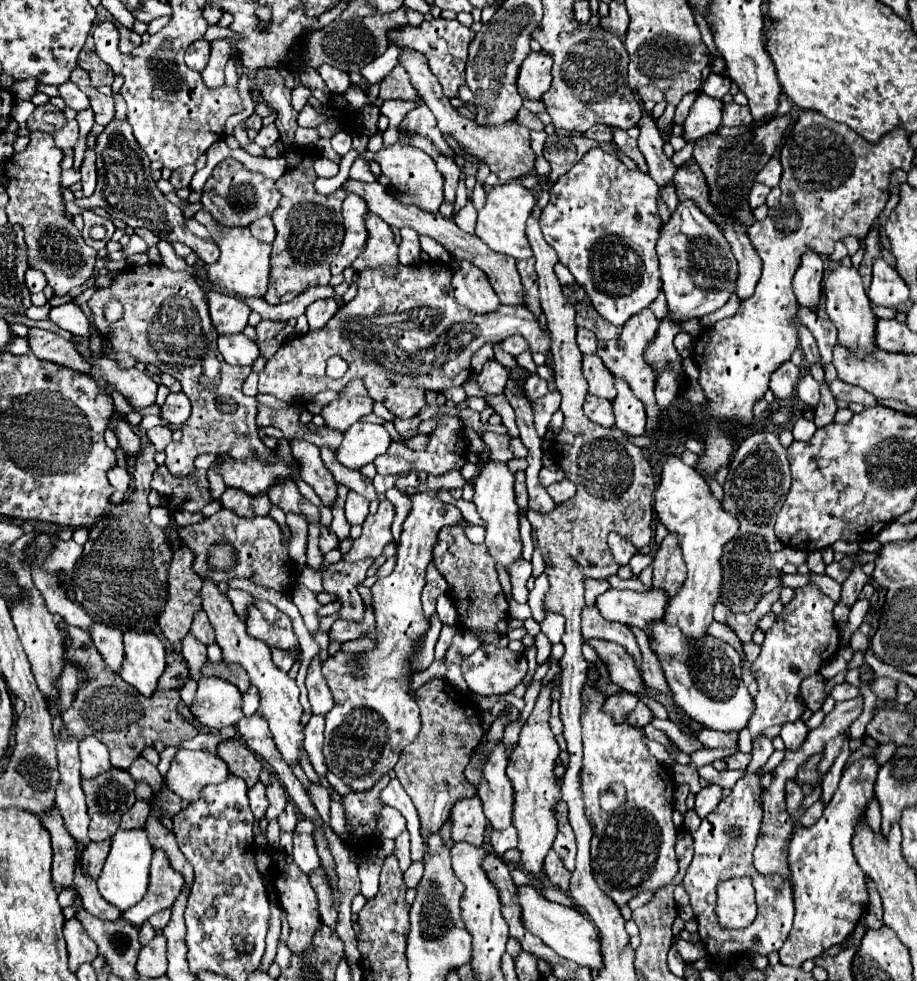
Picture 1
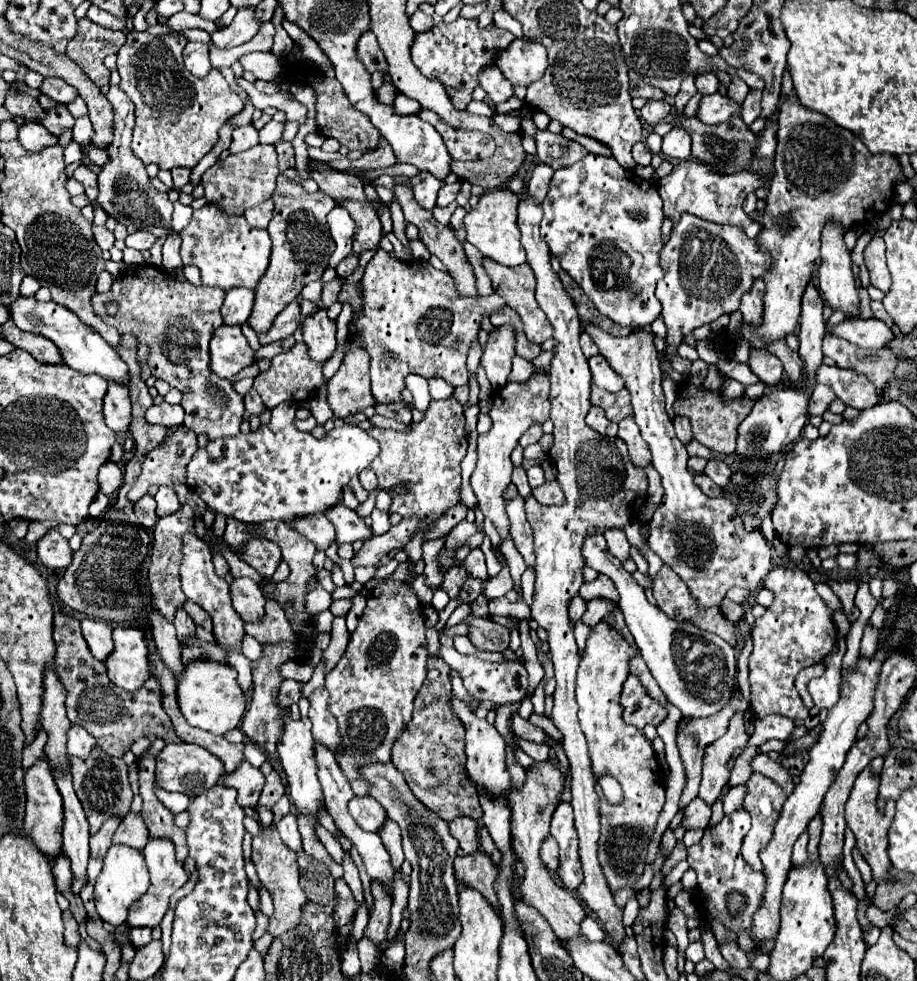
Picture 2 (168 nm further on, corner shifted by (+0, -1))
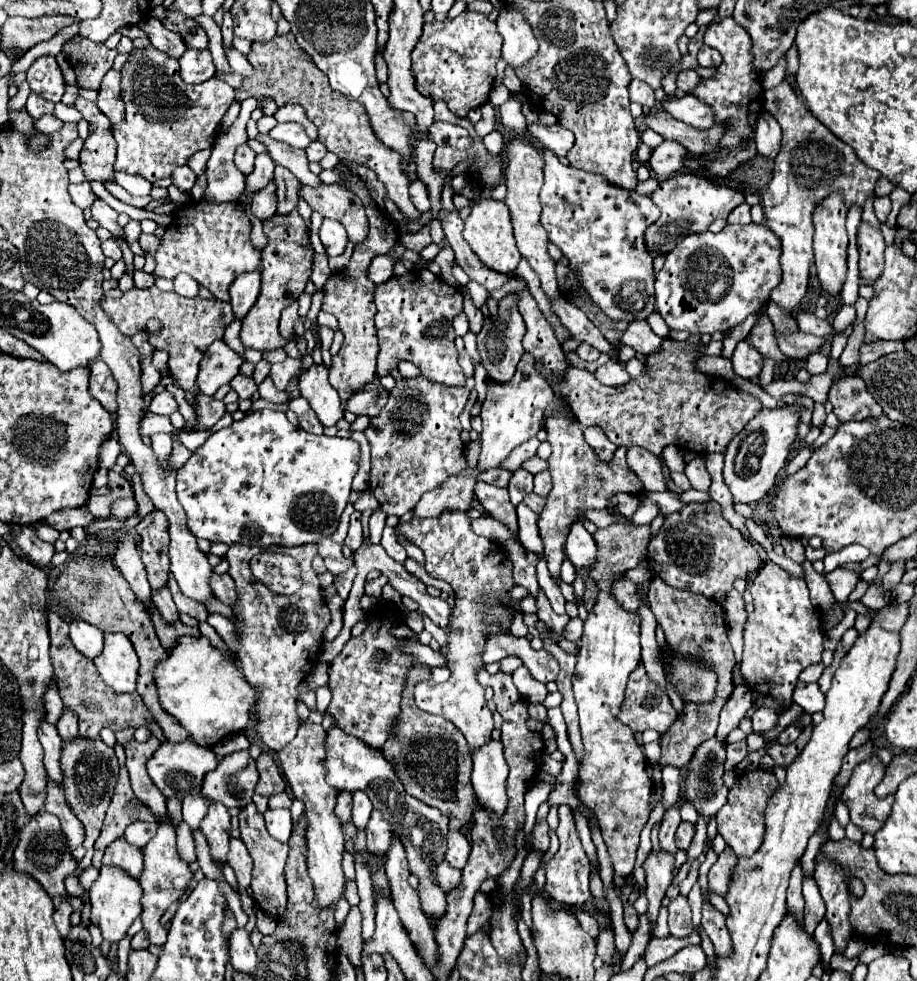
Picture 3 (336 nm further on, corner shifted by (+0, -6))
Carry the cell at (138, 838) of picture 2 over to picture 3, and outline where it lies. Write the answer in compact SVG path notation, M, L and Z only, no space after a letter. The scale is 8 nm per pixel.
M118 838L106 848L102 864L122 868L126 874L132 874L132 878L138 878L142 872L142 850L128 844L124 838Z

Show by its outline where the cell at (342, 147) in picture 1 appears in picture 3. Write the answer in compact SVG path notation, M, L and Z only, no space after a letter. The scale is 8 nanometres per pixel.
M316 140L316 142L312 142L312 144L306 148L306 158L308 158L310 162L320 162L326 152L328 152L328 150L324 148L324 144Z

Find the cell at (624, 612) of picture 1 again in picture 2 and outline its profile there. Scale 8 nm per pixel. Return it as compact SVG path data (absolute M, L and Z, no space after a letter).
M592 599L588 601L588 609L584 613L584 623L586 625L596 625L598 621L602 621L606 615L610 615L614 609L618 609L616 601L608 601L608 599Z

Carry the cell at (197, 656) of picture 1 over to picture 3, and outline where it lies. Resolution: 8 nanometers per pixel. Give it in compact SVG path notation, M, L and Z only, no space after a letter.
M152 590L152 602L156 604L156 608L160 610L160 614L166 622L176 622L178 620L178 610L176 610L174 600L172 600L168 590Z

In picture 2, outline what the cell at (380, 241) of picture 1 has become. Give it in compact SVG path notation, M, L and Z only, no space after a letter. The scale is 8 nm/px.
M336 201L336 203L346 207L348 213L352 215L352 219L356 221L354 253L362 255L364 251L378 249L384 233L382 233L380 217L372 209L372 205L366 205L366 203L360 203L360 201Z

